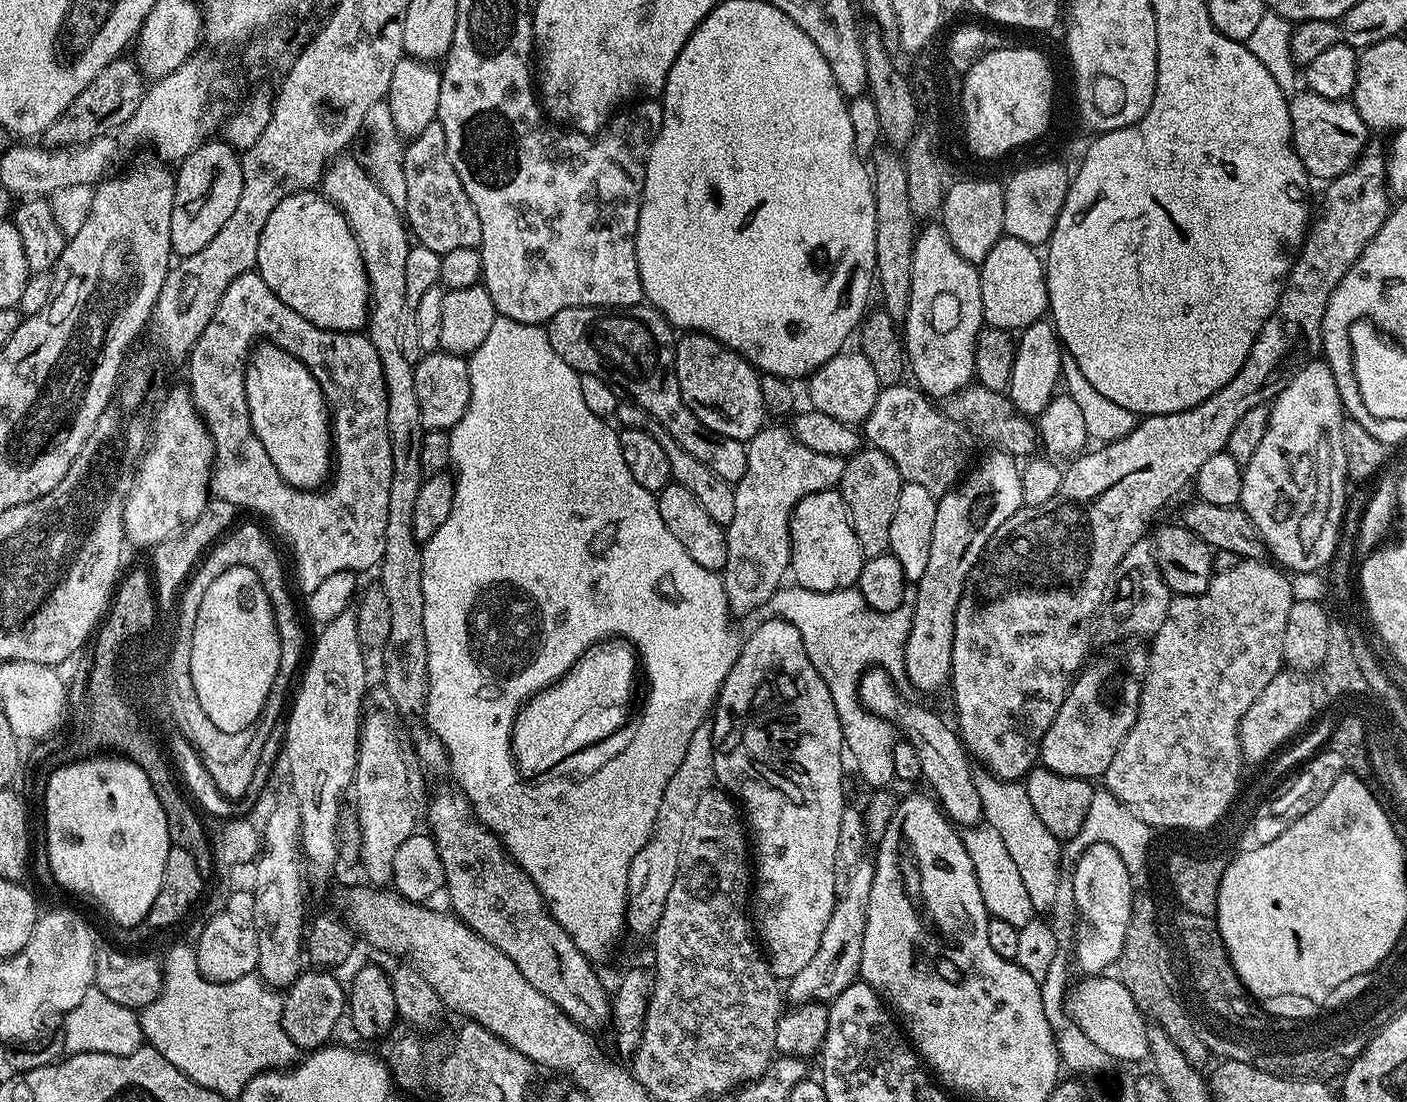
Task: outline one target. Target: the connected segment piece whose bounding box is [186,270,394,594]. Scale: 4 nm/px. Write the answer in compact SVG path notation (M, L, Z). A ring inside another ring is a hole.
M253 270L234 278L234 282L226 286L226 294L222 294L222 302L218 302L214 318L210 318L206 330L202 330L198 342L194 342L188 353L186 367L186 384L192 393L192 401L214 442L211 495L217 500L230 502L237 510L244 511L245 508L248 512L265 516L280 531L281 538L292 551L292 560L296 563L294 580L300 583L302 593L309 594L318 589L326 578L339 571L362 574L367 568L375 569L384 558L388 541L386 520L390 514L390 478L394 478L394 458L390 454L386 414L388 399L382 362L378 358L378 350L374 350L367 335L363 331L335 332L314 326L314 322L306 322L298 310L290 310L286 302L279 300L274 290L266 286L259 272ZM258 342L277 344L282 350L294 354L294 358L301 360L310 374L314 374L322 390L330 413L334 445L334 475L323 490L305 490L288 484L282 474L278 474L274 462L270 462L262 442L258 442L258 434L254 434L248 400L244 397L244 368Z

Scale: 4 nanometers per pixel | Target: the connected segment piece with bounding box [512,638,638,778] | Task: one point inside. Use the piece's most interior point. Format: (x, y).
(590, 701)

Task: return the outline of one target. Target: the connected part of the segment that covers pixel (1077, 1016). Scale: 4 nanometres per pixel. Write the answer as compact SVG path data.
M1115 975L1084 976L1071 985L1067 993L1067 1010L1070 1018L1078 1024L1079 1029L1113 1061L1140 1060L1148 1056L1147 1030L1140 1027L1140 1016L1132 1005L1134 998L1122 986Z

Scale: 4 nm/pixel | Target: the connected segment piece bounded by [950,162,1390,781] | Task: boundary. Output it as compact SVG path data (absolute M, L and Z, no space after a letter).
M1357 162L1343 172L1341 176L1337 176L1335 180L1327 185L1328 188L1324 192L1324 205L1320 208L1320 217L1311 221L1310 227L1306 233L1304 247L1300 249L1299 256L1292 266L1292 271L1288 273L1288 279L1284 285L1284 293L1280 296L1278 306L1272 312L1272 316L1262 326L1262 330L1258 334L1258 338L1254 342L1254 346L1250 346L1250 354L1246 358L1246 362L1242 366L1242 370L1238 370L1238 374L1234 374L1234 378L1230 378L1230 382L1226 382L1226 386L1222 386L1222 390L1218 390L1214 394L1210 394L1210 398L1206 398L1198 406L1194 406L1190 410L1182 410L1181 412L1171 412L1170 414L1162 414L1161 416L1145 416L1136 425L1136 429L1129 435L1124 436L1121 440L1113 440L1105 443L1103 446L1096 446L1096 449L1085 451L1083 454L1075 457L1071 461L1069 468L1063 469L1064 477L1062 478L1062 486L1058 486L1058 494L1054 494L1054 498L1050 498L1050 502L1046 502L1043 508L1023 507L1006 518L1006 522L1002 522L1002 526L998 526L998 530L994 530L994 534L988 539L988 545L984 548L984 552L980 556L980 560L972 567L972 572L968 576L968 581L964 583L962 590L962 598L958 602L958 610L954 618L954 646L952 647L952 674L950 677L950 689L952 688L952 700L956 703L956 720L955 727L958 729L958 735L964 741L964 747L968 749L971 759L977 765L983 766L987 771L997 777L1000 781L1023 781L1033 768L1037 767L1040 759L1040 743L1046 734L1046 730L1050 730L1050 726L1054 722L1054 718L1058 714L1058 710L1062 706L1062 702L1066 698L1069 687L1074 677L1079 673L1082 665L1085 663L1088 652L1088 639L1092 636L1092 615L1100 608L1100 603L1104 600L1104 595L1108 592L1108 583L1112 580L1112 575L1116 572L1116 567L1120 563L1123 565L1129 559L1130 553L1137 547L1136 543L1144 536L1144 531L1148 528L1148 523L1152 520L1155 512L1160 512L1164 508L1167 500L1172 500L1184 487L1191 485L1196 479L1198 470L1202 470L1202 465L1207 462L1213 454L1225 451L1230 442L1230 434L1234 431L1234 425L1245 416L1254 406L1259 404L1268 404L1276 399L1276 396L1282 389L1289 384L1294 378L1294 374L1298 374L1298 370L1303 364L1308 363L1321 351L1322 348L1322 322L1326 315L1326 306L1330 302L1330 298L1334 294L1334 290L1342 282L1342 278L1346 278L1346 274L1350 270L1350 266L1354 266L1354 262L1366 250L1366 246L1378 234L1378 230L1388 220L1390 211L1390 193L1388 190L1388 178L1386 168L1383 163L1380 164L1364 164L1365 162Z

